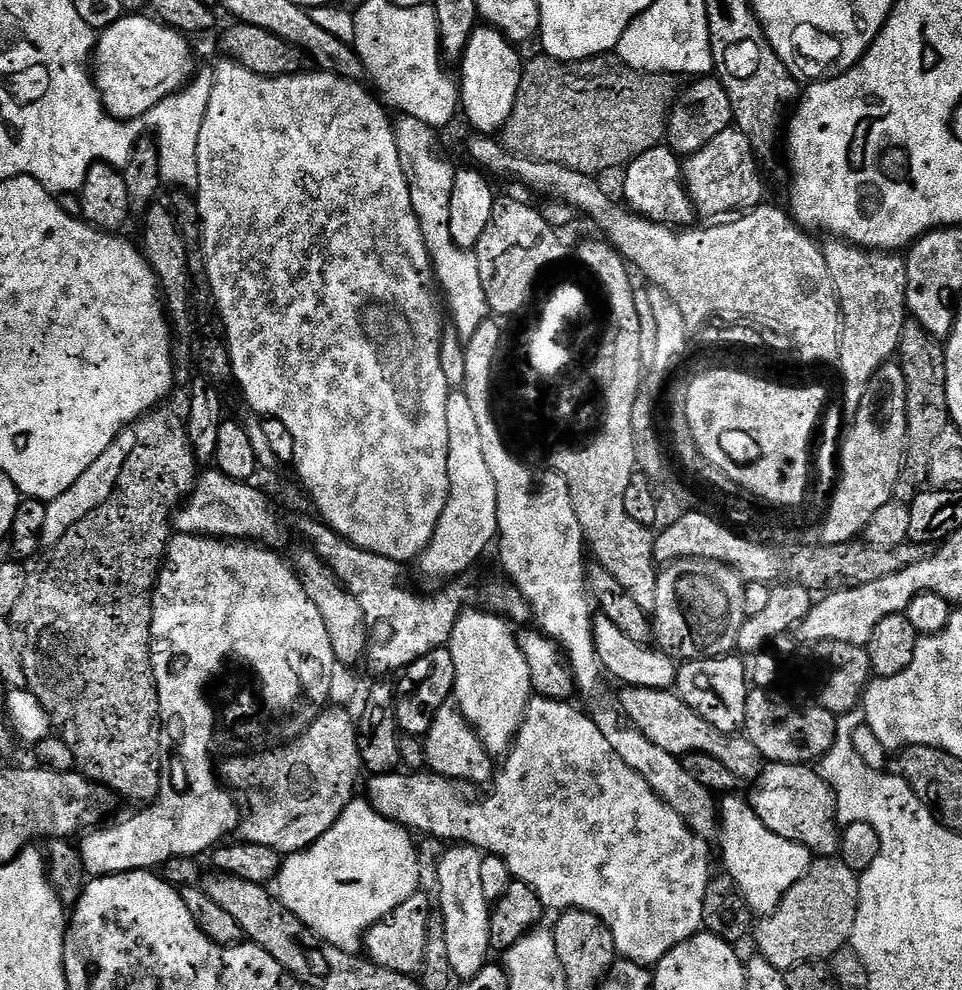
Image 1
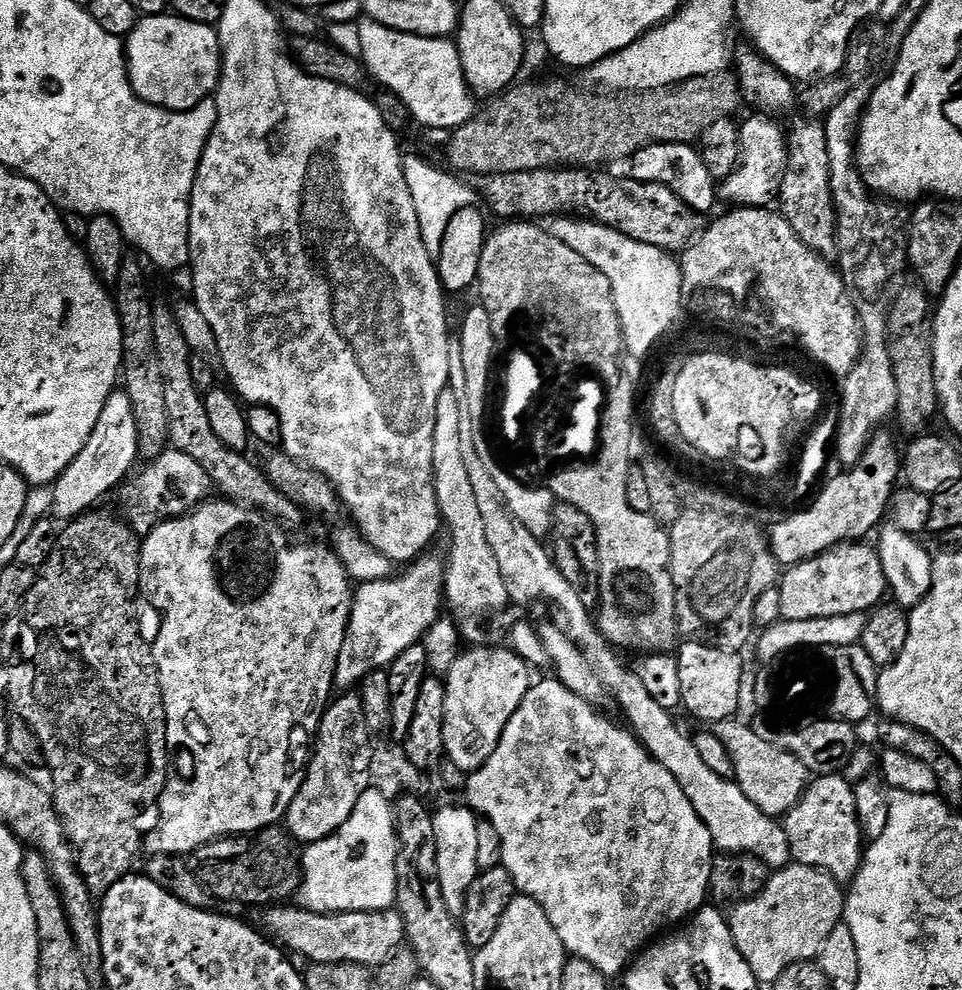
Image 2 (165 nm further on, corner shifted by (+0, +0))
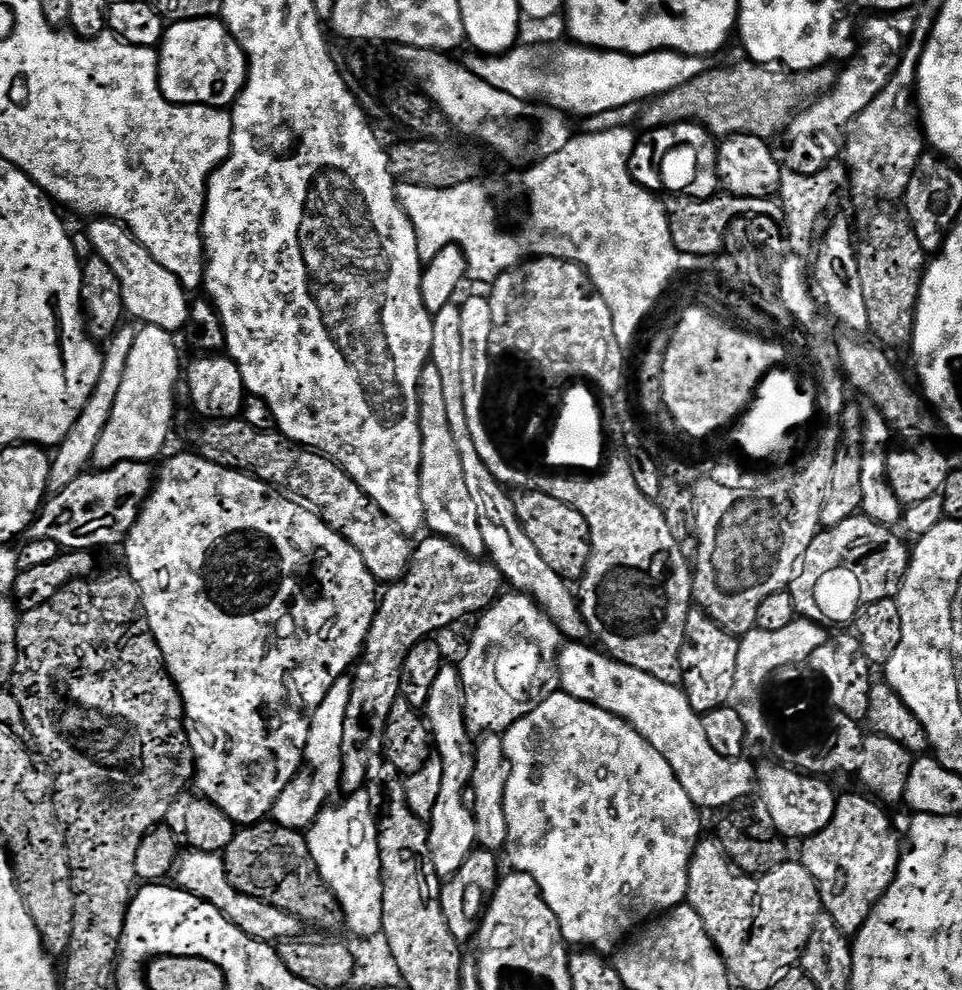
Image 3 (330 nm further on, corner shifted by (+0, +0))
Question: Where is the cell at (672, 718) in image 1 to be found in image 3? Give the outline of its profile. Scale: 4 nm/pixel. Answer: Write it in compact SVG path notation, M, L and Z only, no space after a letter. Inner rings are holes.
M765 762L756 768L756 783L758 796L768 811L767 819L773 829L785 838L803 842L809 836L818 834L834 818L837 793L832 793L832 788L827 779L816 774L805 774L797 769L785 767L780 763Z

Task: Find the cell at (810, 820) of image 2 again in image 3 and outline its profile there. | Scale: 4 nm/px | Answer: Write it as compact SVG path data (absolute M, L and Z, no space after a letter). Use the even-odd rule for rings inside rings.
M856 792L850 793L849 796L841 795L836 801L834 818L830 818L830 822L821 832L803 841L804 853L798 856L799 863L803 864L806 870L810 870L816 885L820 888L821 909L827 916L834 918L838 930L842 930L850 938L859 932L866 918L870 918L876 903L883 898L884 892L894 882L902 855L901 837L900 840L896 837L891 818L884 813L887 811L875 799L864 796L859 796Z

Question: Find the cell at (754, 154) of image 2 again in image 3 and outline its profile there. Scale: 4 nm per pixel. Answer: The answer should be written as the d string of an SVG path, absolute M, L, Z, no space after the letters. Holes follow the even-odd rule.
M909 6L889 14L873 15L876 17L862 28L864 44L861 38L862 43L855 55L839 69L835 86L824 96L799 109L788 121L788 164L795 175L813 176L827 164L841 159L848 129L858 114L862 114L862 110L866 110L866 106L870 106L870 102L874 102L874 98L886 90L886 82L890 82L894 70L900 64L906 41L917 25L918 12L917 7Z

